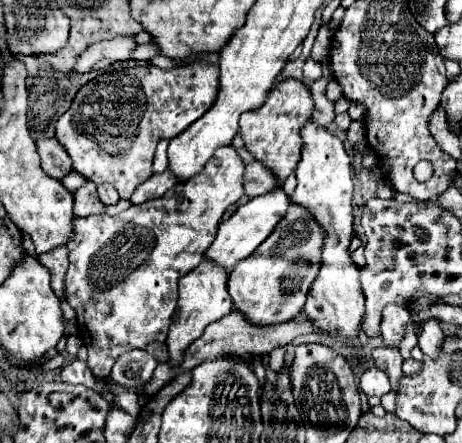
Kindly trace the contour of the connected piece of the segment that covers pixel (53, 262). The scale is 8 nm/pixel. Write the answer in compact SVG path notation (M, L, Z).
M59 246L59 248L53 248L41 256L37 256L37 260L51 272L51 286L53 290L57 292L59 298L65 298L63 296L63 280L65 280L65 272L67 272L67 248L65 246Z

